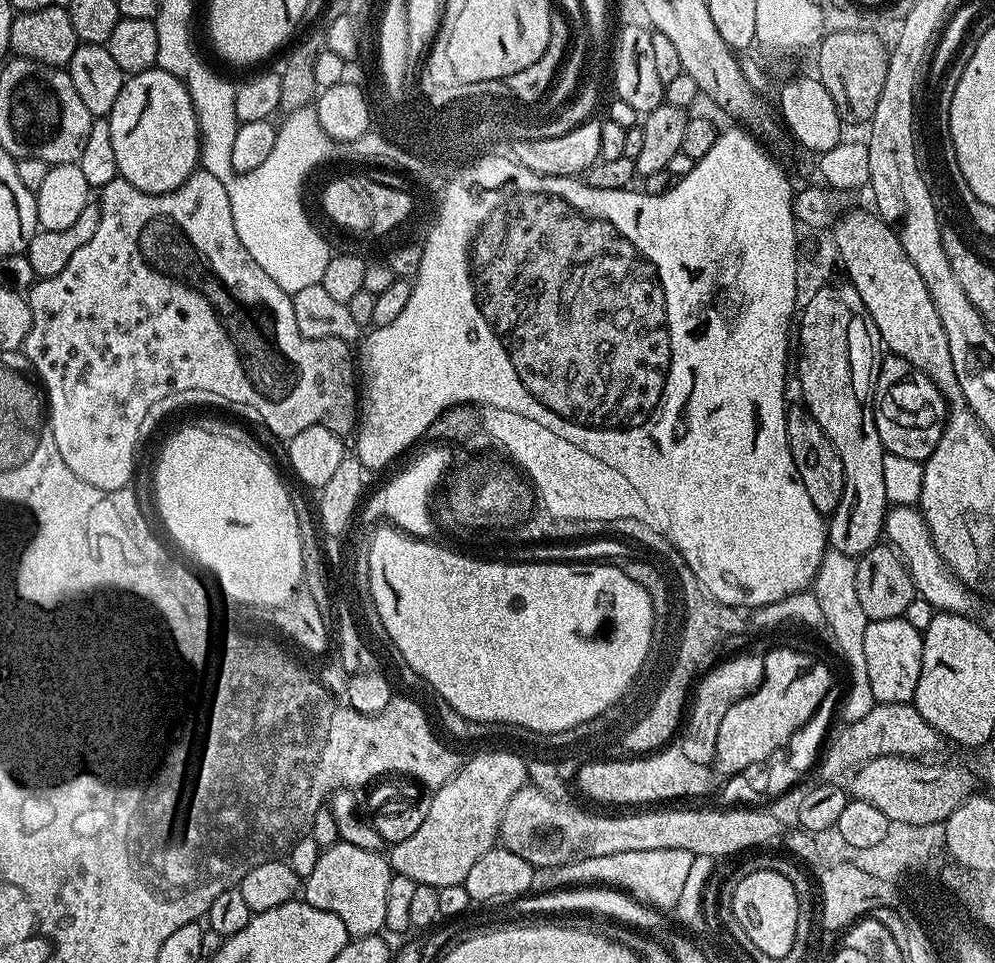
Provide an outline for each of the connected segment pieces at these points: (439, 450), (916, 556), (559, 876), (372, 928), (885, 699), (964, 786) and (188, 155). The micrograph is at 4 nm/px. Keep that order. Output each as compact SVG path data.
M432 444L425 447L422 454L417 454L406 464L402 472L398 473L392 480L388 481L363 507L362 514L368 518L386 518L391 525L399 531L414 536L417 539L431 537L434 524L430 514L430 496L434 486L444 474L454 456L451 450L442 446L443 444Z
M889 507L888 514L884 517L884 536L887 543L903 558L917 593L922 599L930 602L933 608L942 612L963 613L967 609L964 607L968 604L969 593L963 582L944 564L943 558L932 544L932 536L928 532L924 517L915 507Z
M626 850L626 854L602 854L602 858L582 858L572 864L547 869L548 888L565 886L607 886L628 893L650 907L675 909L686 879L694 875L694 857L686 850Z
M337 842L321 851L318 866L303 881L302 899L318 910L335 914L349 937L374 936L386 922L386 889L393 874L387 855Z
M903 618L869 620L866 626L866 674L870 674L870 690L874 690L877 704L907 704L918 686L918 674L922 674L922 646L924 637L918 629Z
M883 756L882 758L874 758L873 760L867 760L864 765L857 769L850 776L850 783L852 782L852 788L850 792L853 797L862 802L870 802L874 806L878 806L878 810L882 810L882 814L886 814L888 821L894 822L906 822L912 823L914 826L922 826L923 824L940 823L950 818L950 814L954 814L954 810L958 810L958 806L962 806L968 801L968 797L973 795L975 784L978 784L977 777L974 775L971 767L963 768L960 764L928 764L932 762L925 762L920 758L913 758L910 756Z
M161 68L133 72L125 79L106 117L118 162L119 179L150 194L162 194L182 186L200 164L200 127L194 102L186 86Z

